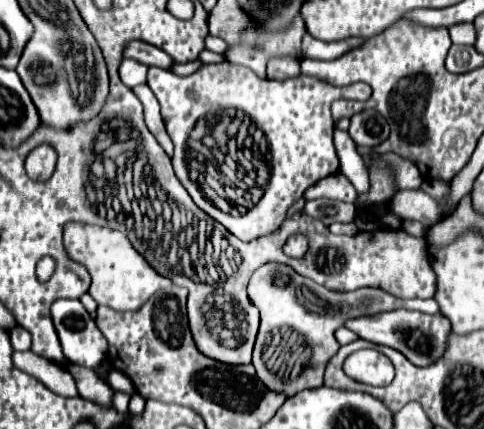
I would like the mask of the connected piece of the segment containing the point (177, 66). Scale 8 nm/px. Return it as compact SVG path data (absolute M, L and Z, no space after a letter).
M190 61L190 63L174 63L174 67L170 67L172 73L176 75L190 75L194 73L202 63L200 61Z

